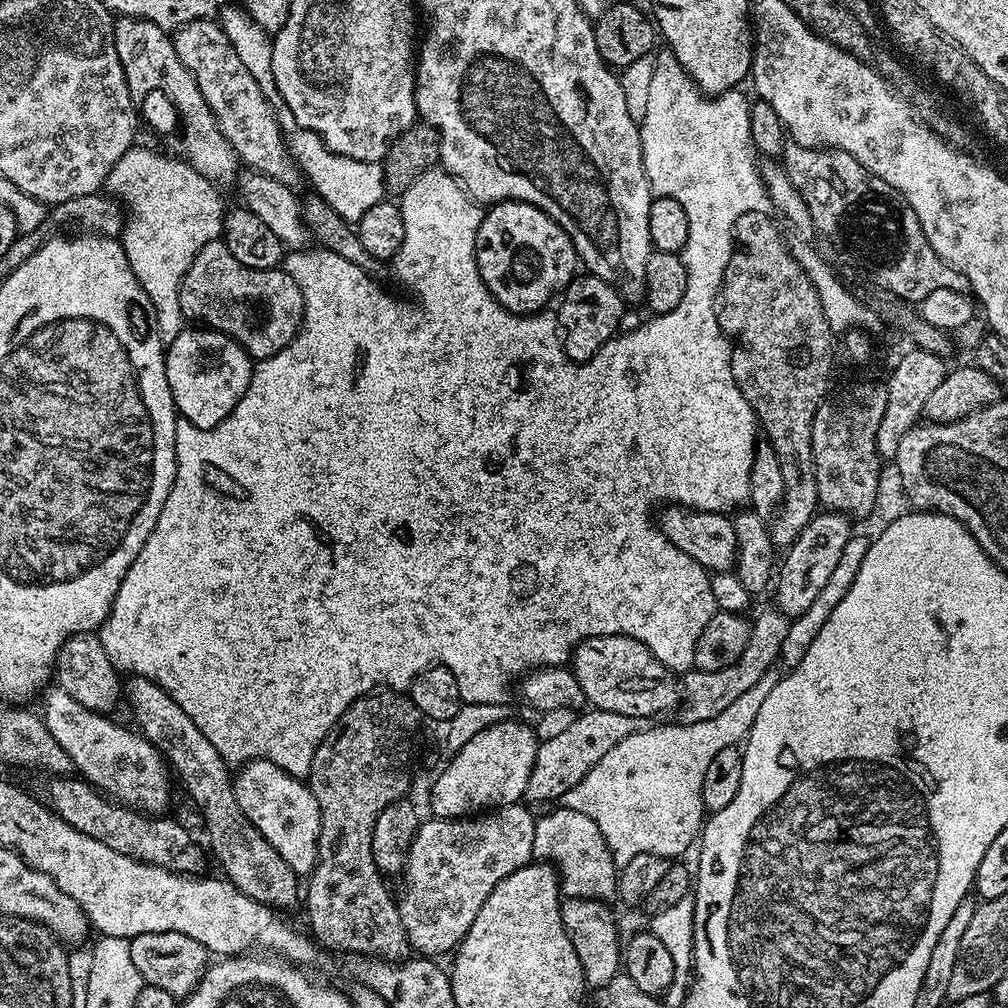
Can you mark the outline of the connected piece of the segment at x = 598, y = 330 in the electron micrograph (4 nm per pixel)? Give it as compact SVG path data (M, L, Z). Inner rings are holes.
M591 274L577 275L564 289L562 299L558 319L566 354L577 362L592 360L601 346L617 335L619 328L616 327L624 316L626 301L602 278Z

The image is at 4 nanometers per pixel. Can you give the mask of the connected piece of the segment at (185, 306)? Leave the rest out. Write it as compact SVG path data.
M223 239L198 250L190 270L180 283L180 305L185 321L207 326L237 340L253 361L278 354L300 332L304 320L302 290L283 267L254 270L242 266Z

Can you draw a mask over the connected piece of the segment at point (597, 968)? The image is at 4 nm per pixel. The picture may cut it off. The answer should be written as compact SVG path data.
M564 896L560 901L562 926L566 926L566 938L570 938L574 954L578 954L584 983L592 990L606 986L622 972L622 936L620 940L616 916L608 907L605 901L597 900L595 896Z

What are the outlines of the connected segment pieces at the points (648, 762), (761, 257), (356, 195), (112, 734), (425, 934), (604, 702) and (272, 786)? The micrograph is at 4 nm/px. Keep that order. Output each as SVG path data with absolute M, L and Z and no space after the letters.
M772 667L740 695L726 710L717 717L693 724L653 723L641 732L630 734L628 738L618 742L612 750L607 751L598 764L586 774L584 780L578 782L573 789L567 790L558 800L559 807L578 810L586 814L602 832L606 846L612 851L612 861L618 866L630 862L638 854L658 854L669 858L680 858L688 847L701 835L702 825L706 820L706 809L697 800L697 792L706 778L706 770L710 761L717 756L718 750L726 750L739 745L747 737L748 731L754 726L754 718L758 718L758 710L762 710L762 702L774 686L778 686L782 675L779 667Z
M747 212L742 214L742 218L738 218L734 233L732 257L724 271L724 283L720 285L716 317L720 323L720 329L724 331L724 335L734 341L732 346L732 373L736 379L736 384L739 386L741 394L746 398L746 402L750 402L750 406L756 412L759 427L762 429L763 435L764 432L768 435L765 436L767 443L771 444L772 449L778 454L778 462L782 466L782 482L786 482L786 490L784 491L784 500L780 503L780 509L775 516L771 517L770 531L772 533L772 542L777 549L787 550L792 547L792 544L798 538L798 534L812 521L813 516L818 511L819 494L818 486L815 484L815 466L812 464L811 428L814 426L815 412L830 392L830 389L828 389L828 375L832 372L832 340L834 340L834 333L827 324L826 315L823 313L818 294L811 284L810 278L804 272L802 266L799 265L799 262L795 260L793 249L784 245L784 240L780 237L780 228L771 220L772 218L767 212Z
M283 132L284 142L289 149L292 144L296 148L316 148L316 152L296 152L292 156L297 168L307 178L309 178L313 190L320 199L334 209L339 217L349 224L356 223L361 216L366 214L378 201L385 197L386 191L383 180L383 165L381 163L366 163L360 159L346 158L336 152L330 152L322 142L318 134L312 132L312 140L296 140L296 132Z
M59 686L45 687L42 700L43 696L42 719L46 730L50 730L58 746L70 754L73 769L83 779L112 800L139 812L164 814L169 811L168 799L172 796L173 780L170 765L143 732L131 727L123 728L107 720L110 719L107 715L84 708L81 702L74 702L74 698Z
M523 803L507 804L504 808L485 811L483 814L473 815L471 818L457 818L455 820L442 820L439 818L428 818L421 823L420 829L416 831L414 842L408 851L408 857L404 863L402 873L402 881L404 880L404 893L399 893L398 903L400 906L400 917L402 918L402 926L408 935L409 945L413 949L416 948L421 957L424 958L440 958L443 952L451 953L453 949L459 945L464 936L470 930L470 926L474 922L474 918L478 914L478 910L482 910L482 902L486 902L486 898L490 898L490 890L494 890L494 886L498 886L498 882L502 882L502 878L506 878L510 874L514 874L514 870L522 870L522 866L533 863L536 847L534 846L535 824L537 817L532 816L532 812L528 808L524 808Z
M591 636L576 646L570 667L593 709L614 711L647 718L677 707L682 699L682 684L642 642L629 636Z
M249 760L239 765L232 781L236 804L252 827L274 846L278 855L298 874L310 874L316 865L316 840L320 837L320 811L314 794L301 777L291 776L269 760Z

